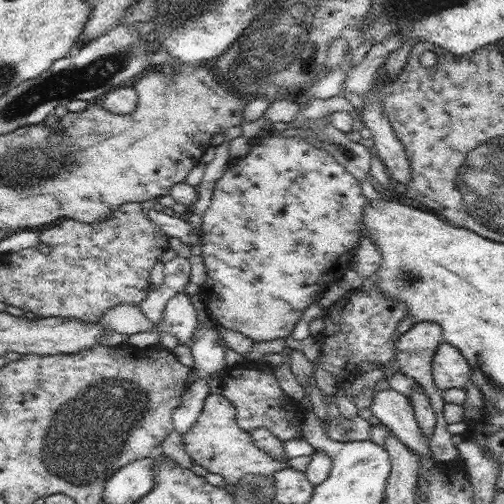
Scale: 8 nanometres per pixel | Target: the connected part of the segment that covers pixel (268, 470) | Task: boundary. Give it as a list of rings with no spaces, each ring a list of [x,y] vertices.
[[[210,393],[206,397],[200,416],[183,436],[185,451],[193,462],[207,468],[209,472],[220,474],[229,488],[245,474],[273,475],[289,466],[286,463],[288,458],[274,458],[254,446],[251,434],[238,426],[236,413],[235,406],[224,395]]]

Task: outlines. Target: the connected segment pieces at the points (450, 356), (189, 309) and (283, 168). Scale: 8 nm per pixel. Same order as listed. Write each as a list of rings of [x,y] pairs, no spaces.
[[[443,341],[432,357],[432,374],[441,390],[466,388],[471,380],[471,368],[464,355],[449,342]]]
[[[178,292],[170,299],[157,325],[157,330],[174,335],[182,347],[190,346],[192,337],[200,328],[196,310],[185,292]]]
[[[268,135],[253,141],[248,154],[230,165],[222,178],[216,182],[210,205],[201,216],[201,251],[207,268],[207,279],[201,287],[199,296],[204,306],[209,309],[206,311],[211,314],[214,328],[241,332],[254,342],[266,342],[291,336],[296,323],[315,302],[316,296],[322,294],[330,285],[338,284],[344,273],[351,268],[356,247],[363,237],[362,219],[368,202],[362,193],[361,183],[346,171],[345,166],[338,163],[326,149],[311,145],[304,137]]]

